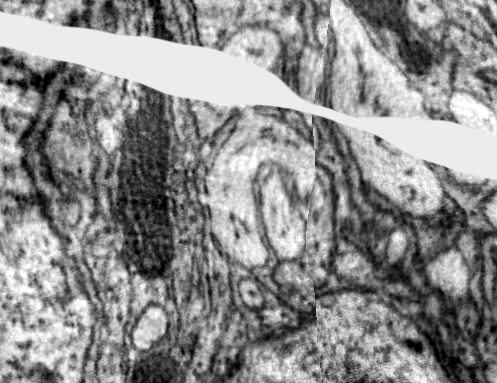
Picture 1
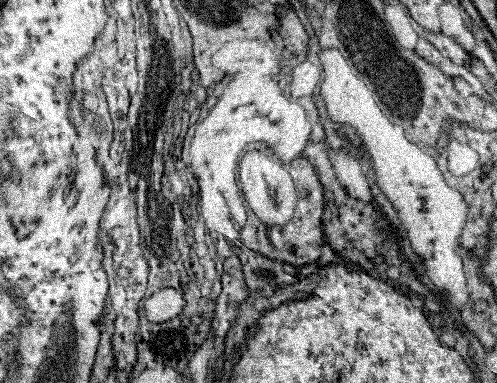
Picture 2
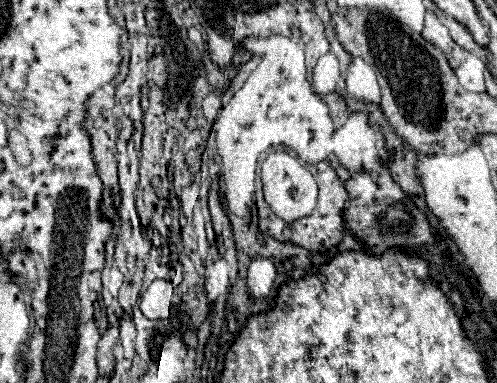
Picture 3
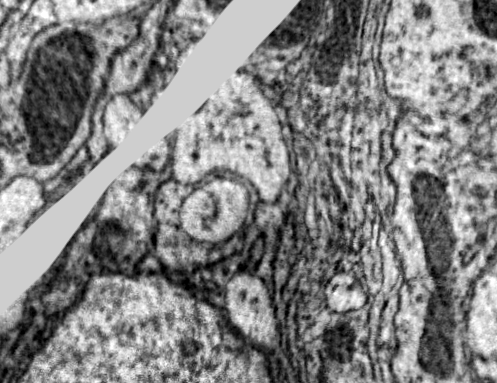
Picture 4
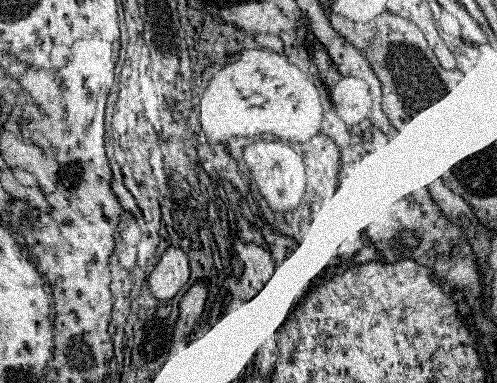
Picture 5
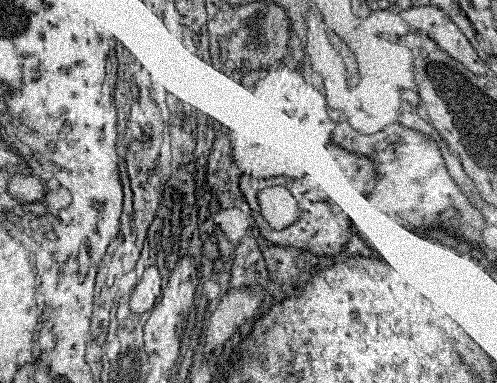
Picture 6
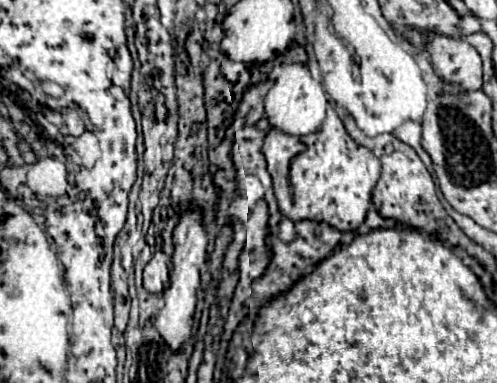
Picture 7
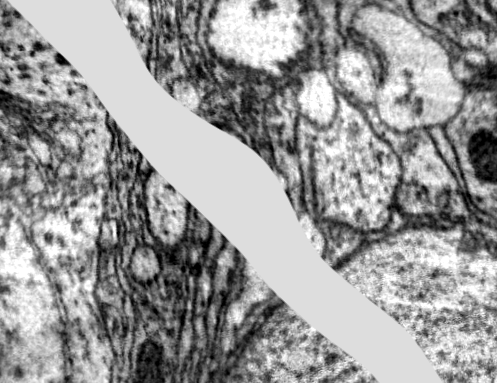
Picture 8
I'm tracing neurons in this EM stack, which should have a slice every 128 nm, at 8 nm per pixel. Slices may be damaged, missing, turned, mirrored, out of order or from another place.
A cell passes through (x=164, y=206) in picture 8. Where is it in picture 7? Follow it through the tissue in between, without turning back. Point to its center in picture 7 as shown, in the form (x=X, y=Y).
(x=174, y=322)

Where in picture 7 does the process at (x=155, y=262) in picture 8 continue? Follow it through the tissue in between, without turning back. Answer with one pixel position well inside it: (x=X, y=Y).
(x=156, y=275)

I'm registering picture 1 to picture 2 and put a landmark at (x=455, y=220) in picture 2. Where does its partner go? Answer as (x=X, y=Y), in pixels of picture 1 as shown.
(x=472, y=223)

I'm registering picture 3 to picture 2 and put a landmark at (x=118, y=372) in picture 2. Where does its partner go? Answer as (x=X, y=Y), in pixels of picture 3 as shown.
(x=112, y=382)

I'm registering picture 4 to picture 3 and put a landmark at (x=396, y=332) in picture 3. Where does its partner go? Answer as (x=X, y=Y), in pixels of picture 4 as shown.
(x=118, y=358)

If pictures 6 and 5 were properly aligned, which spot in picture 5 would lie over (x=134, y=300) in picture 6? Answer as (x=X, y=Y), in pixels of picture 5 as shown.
(x=160, y=275)

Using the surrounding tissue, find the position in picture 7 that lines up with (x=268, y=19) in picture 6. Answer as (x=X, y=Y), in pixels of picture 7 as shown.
(x=271, y=12)

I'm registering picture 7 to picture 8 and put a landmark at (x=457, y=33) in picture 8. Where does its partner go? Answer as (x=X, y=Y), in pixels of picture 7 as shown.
(x=426, y=48)

